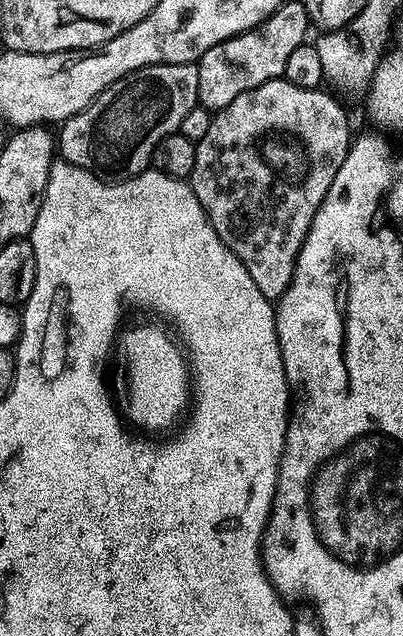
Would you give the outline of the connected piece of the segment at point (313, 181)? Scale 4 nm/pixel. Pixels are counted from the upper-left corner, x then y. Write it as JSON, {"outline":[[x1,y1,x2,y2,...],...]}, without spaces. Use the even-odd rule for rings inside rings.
{"outline":[[284,78,263,82,263,86,255,86,255,90,247,90,247,94,239,94,239,98,235,98,235,102,231,102,227,107,216,109,207,134,203,134,203,138,196,141,195,170,191,177,195,198,199,198,215,234,219,234,222,242,247,266,247,274,251,274,255,286,259,286,259,294,263,294,263,298,276,302,289,289,289,283,296,272,298,256,308,238,313,219,321,203,327,198,327,190,331,190,331,182,335,182,335,174,339,174,339,166,343,166,343,158,347,158,350,143,349,120,335,97,328,96,321,88,295,86]]}

